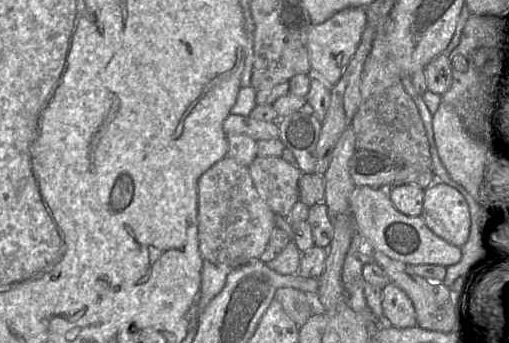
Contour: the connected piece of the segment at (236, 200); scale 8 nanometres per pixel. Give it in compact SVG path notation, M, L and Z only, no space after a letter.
M226 156L208 169L198 181L198 240L203 259L233 268L259 260L271 232L275 214L259 196L248 167Z

